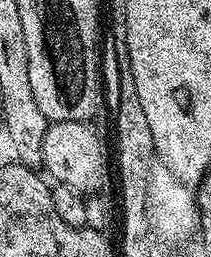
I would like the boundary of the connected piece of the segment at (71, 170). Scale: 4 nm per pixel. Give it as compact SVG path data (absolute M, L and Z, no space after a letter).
M60 121L50 123L44 133L41 166L55 184L71 187L83 193L101 192L112 175L108 165L111 152L106 150L106 139L90 121Z

